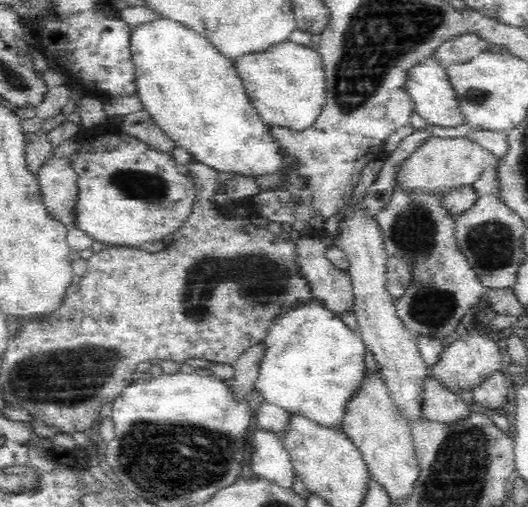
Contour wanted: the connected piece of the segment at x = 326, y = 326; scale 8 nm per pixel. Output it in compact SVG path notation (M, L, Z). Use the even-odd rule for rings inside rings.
M316 301L306 306L300 306L300 308L292 310L290 313L283 314L283 317L280 317L279 321L276 321L276 324L269 330L265 341L267 342L267 351L263 358L258 378L253 386L253 388L258 390L258 394L264 398L264 403L283 408L291 415L302 415L302 417L310 420L310 422L314 422L314 425L322 426L332 431L340 431L344 422L344 417L346 416L347 406L350 401L353 401L356 396L359 395L367 376L366 347L364 346L359 333L352 331L346 324L344 324L340 317L336 317L334 313L330 313L330 310L325 310Z

